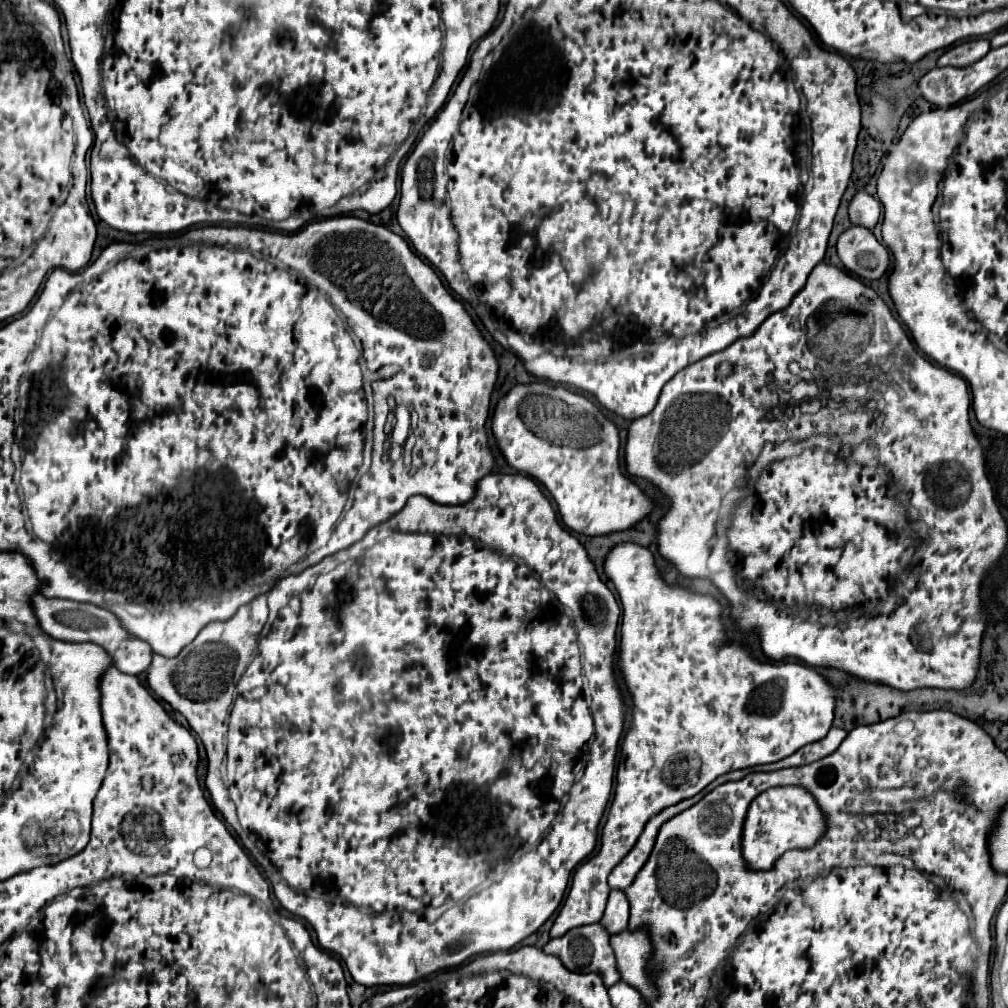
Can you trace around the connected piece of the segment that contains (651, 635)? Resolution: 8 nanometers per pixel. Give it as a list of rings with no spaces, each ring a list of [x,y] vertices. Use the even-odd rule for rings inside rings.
[[[621,542],[605,556],[603,570],[621,596],[623,622],[619,664],[623,680],[633,698],[633,720],[621,744],[615,798],[607,814],[607,824],[603,826],[601,850],[575,870],[571,890],[553,922],[551,938],[559,938],[571,928],[595,924],[601,920],[609,896],[607,876],[631,852],[645,824],[663,808],[695,796],[717,776],[723,776],[731,770],[777,762],[807,744],[823,740],[835,718],[835,686],[829,684],[823,674],[799,662],[761,662],[743,642],[727,642],[727,628],[721,618],[723,608],[719,600],[709,594],[693,592],[685,586],[667,584],[653,560],[653,554],[647,548],[635,542]],[[679,752],[701,754],[699,786],[673,788],[663,782],[663,764],[671,754]]]

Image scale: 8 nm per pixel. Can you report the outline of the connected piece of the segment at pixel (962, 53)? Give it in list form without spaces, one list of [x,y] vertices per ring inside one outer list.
[[[975,38],[957,46],[951,46],[939,60],[937,66],[955,66],[955,68],[965,68],[971,66],[973,62],[981,60],[989,52],[989,40],[985,38]]]

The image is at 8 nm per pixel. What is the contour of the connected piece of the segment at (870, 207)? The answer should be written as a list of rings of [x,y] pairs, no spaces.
[[[859,192],[849,204],[849,220],[855,226],[873,230],[881,216],[881,202],[867,192]]]

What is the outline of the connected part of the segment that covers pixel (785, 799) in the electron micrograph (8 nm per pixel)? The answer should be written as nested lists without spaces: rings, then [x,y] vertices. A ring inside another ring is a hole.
[[[769,788],[753,800],[743,830],[743,858],[747,866],[753,870],[769,870],[783,852],[815,844],[821,832],[825,832],[825,820],[815,798],[805,788]]]

